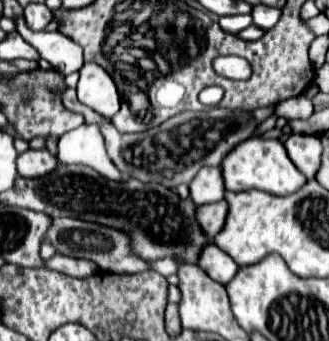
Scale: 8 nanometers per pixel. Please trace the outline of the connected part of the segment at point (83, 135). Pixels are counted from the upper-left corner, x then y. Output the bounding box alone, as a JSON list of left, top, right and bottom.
[59,124,121,180]

